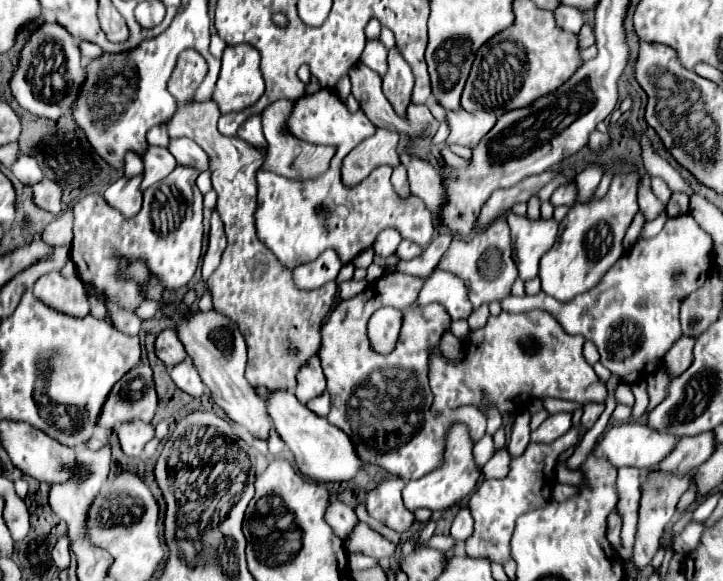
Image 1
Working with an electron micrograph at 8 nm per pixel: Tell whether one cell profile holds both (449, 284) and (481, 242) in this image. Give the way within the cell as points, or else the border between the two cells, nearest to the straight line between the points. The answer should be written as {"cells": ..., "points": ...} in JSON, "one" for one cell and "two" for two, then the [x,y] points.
{"cells":"two","points":[[438,267],[464,280],[469,300],[475,308]]}

